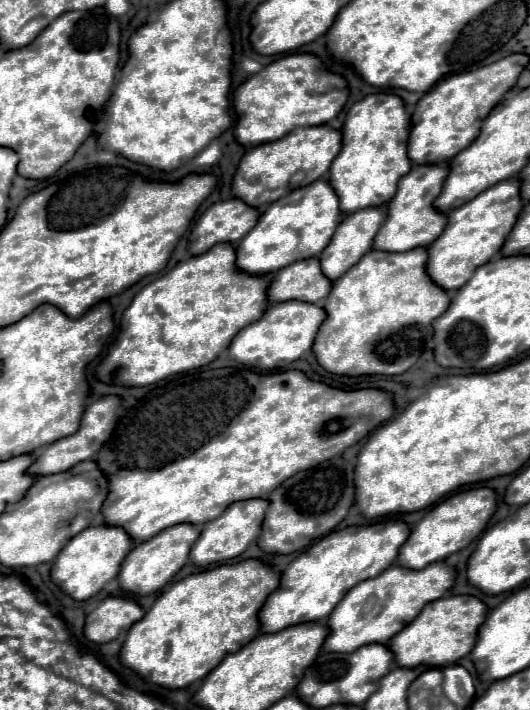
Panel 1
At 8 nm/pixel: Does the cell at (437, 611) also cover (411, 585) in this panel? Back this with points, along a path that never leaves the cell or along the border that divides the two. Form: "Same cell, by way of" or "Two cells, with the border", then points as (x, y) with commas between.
Two cells, with the border (389, 645), (389, 641), (398, 632), (401, 632), (405, 625), (411, 624), (428, 604), (450, 594)

